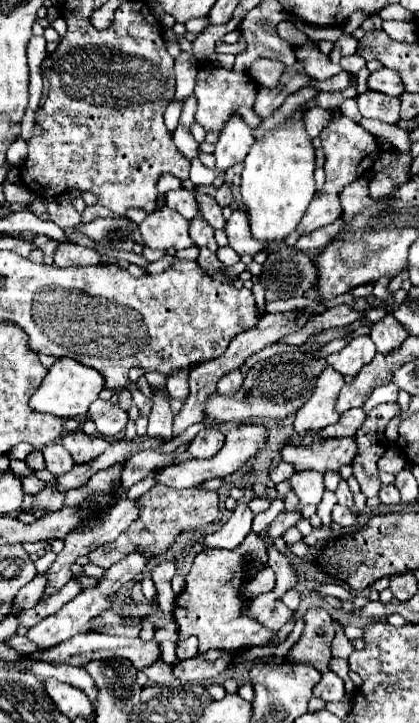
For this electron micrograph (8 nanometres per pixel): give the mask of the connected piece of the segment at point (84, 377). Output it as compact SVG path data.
M61 357L53 363L53 367L49 369L49 373L43 379L41 387L33 393L31 407L35 411L51 413L51 415L57 415L57 417L63 417L63 419L87 415L89 405L99 397L103 387L105 387L105 381L103 381L103 375L99 371L95 371L91 367L85 367L75 359Z

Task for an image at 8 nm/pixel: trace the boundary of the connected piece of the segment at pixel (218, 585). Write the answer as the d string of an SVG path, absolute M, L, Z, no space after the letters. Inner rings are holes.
M283 511L271 523L267 539L261 539L257 533L249 533L247 539L241 543L241 547L233 551L205 549L195 557L193 567L185 577L185 589L175 599L173 617L179 625L179 641L195 635L199 639L199 653L205 653L207 649L237 651L243 647L267 645L275 637L275 631L269 631L255 619L243 615L245 599L239 595L239 589L245 583L245 565L249 565L253 559L261 559L263 563L267 563L265 543L275 541L275 537L281 537L289 527L295 527L299 519L301 519L299 511L295 513Z

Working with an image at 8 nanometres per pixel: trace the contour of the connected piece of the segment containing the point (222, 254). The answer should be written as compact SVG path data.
M229 245L227 247L219 247L217 249L217 257L219 257L219 261L223 265L235 265L235 263L239 263L239 255Z

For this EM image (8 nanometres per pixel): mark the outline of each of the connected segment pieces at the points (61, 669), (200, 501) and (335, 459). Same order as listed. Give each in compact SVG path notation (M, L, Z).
M37 661L37 663L33 663L31 673L35 673L41 679L57 679L57 681L65 681L73 687L79 687L81 691L87 693L87 697L95 705L97 687L95 687L93 679L89 677L89 673L83 667L77 669L77 667L71 667L71 665L45 665L45 663Z
M203 483L189 487L189 489L169 489L167 485L155 485L149 493L145 493L141 497L141 515L129 527L129 531L121 533L121 537L115 543L105 543L105 545L97 547L95 551L91 551L89 561L103 569L109 569L109 565L113 565L115 561L123 559L127 553L133 553L133 551L143 551L147 555L161 557L161 555L165 555L165 551L171 547L175 537L183 529L187 529L187 527L199 529L203 525L213 523L219 513L217 505L219 505L217 491L205 489Z
M333 437L333 441L313 441L309 445L289 445L283 447L283 461L295 465L297 471L315 469L325 473L329 469L339 471L341 465L353 461L357 445L353 437Z

